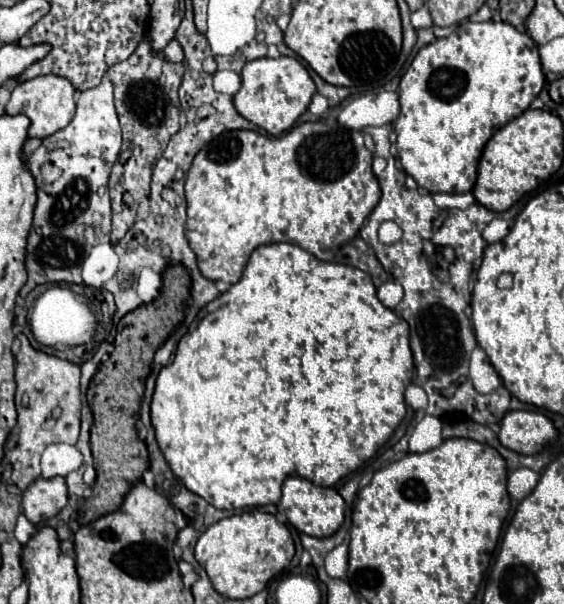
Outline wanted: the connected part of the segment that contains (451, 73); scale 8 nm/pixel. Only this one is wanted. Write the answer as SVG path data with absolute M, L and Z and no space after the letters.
M463 21L453 35L425 45L399 83L401 115L393 123L393 131L397 133L399 161L405 173L433 195L469 193L477 181L477 165L485 143L499 127L529 109L531 101L543 89L543 83L545 75L535 41L503 21Z

